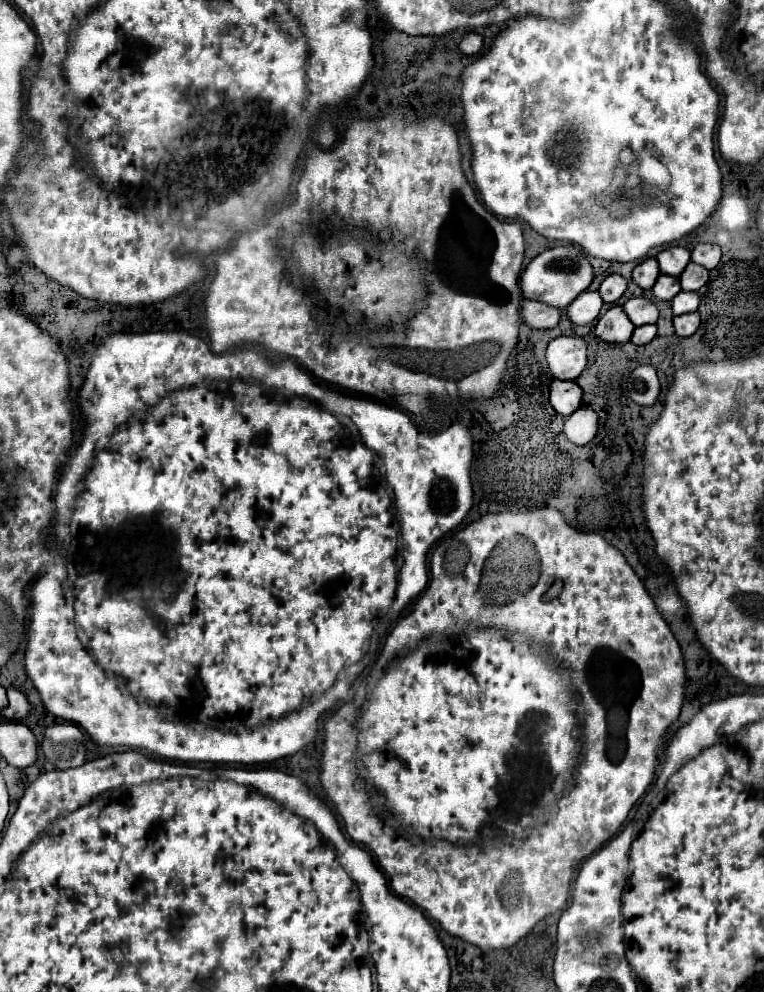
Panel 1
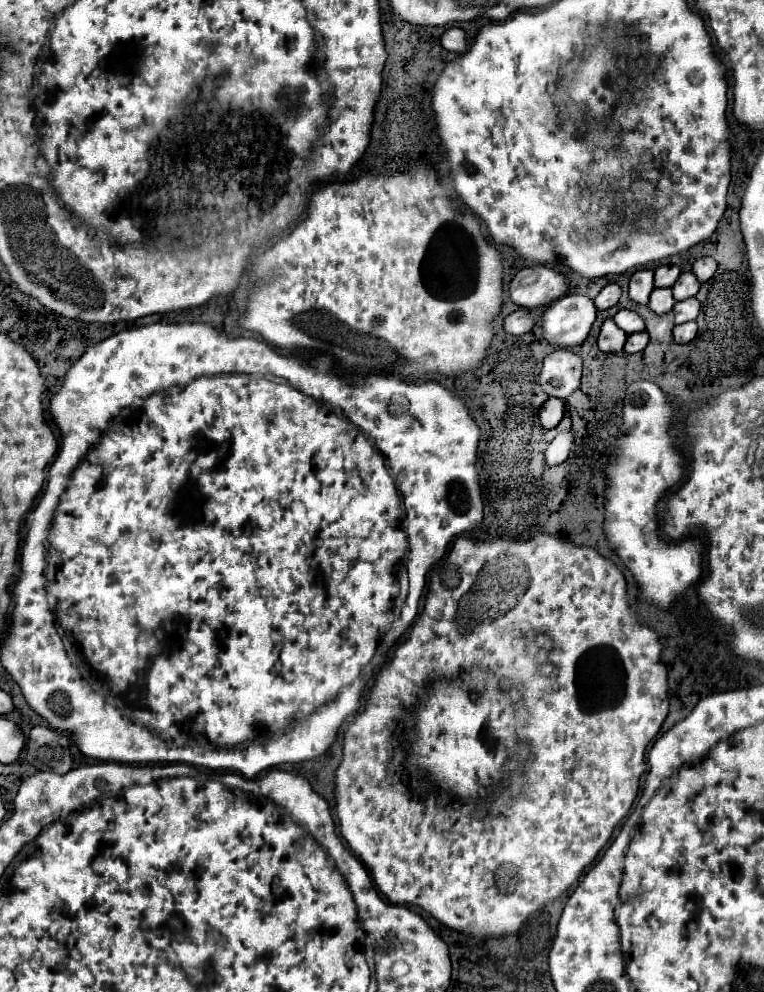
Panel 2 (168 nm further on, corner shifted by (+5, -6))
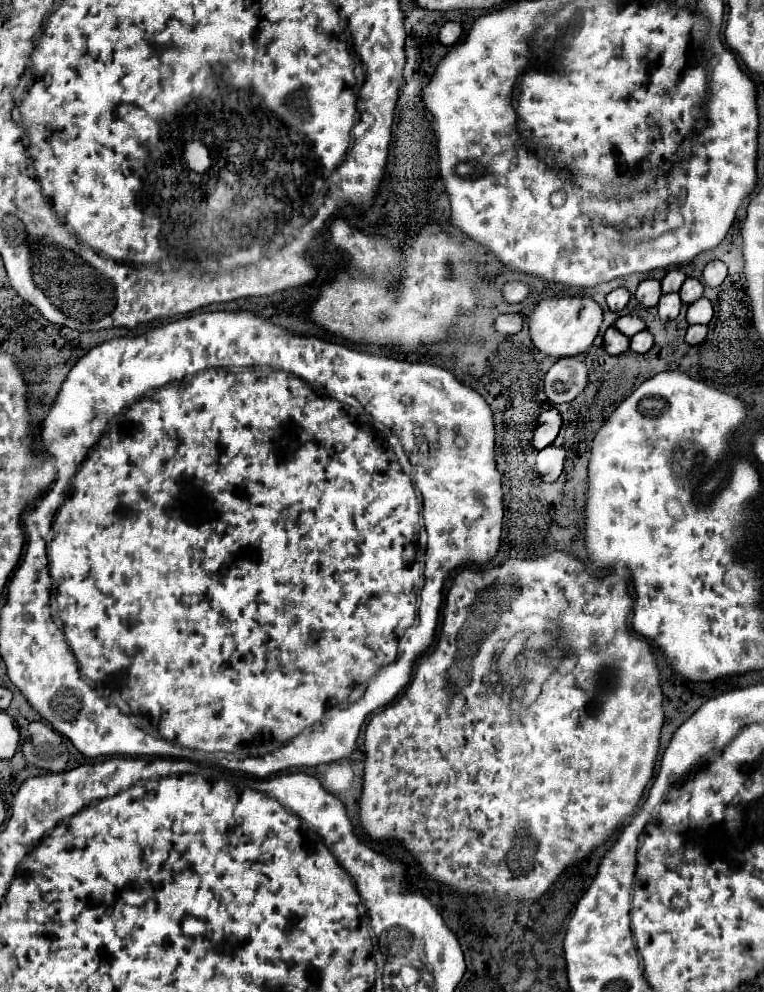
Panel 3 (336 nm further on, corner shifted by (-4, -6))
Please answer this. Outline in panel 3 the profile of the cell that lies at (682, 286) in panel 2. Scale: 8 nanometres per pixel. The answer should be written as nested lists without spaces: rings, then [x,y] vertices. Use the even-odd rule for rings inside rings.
[[[686,279],[682,289],[678,291],[678,295],[680,295],[682,303],[690,305],[690,303],[694,303],[694,301],[698,301],[702,297],[702,291],[704,291],[704,287],[702,287],[702,283],[698,279]]]

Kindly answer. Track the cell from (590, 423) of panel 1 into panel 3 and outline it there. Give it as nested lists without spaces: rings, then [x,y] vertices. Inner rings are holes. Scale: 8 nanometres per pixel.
[[[546,447],[542,451],[538,451],[536,455],[536,471],[542,475],[542,479],[546,483],[552,483],[560,477],[562,467],[564,467],[564,449],[562,447]]]

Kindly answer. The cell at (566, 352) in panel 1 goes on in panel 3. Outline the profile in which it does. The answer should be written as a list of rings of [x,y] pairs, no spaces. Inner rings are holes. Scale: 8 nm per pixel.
[[[576,357],[558,359],[544,377],[544,393],[552,403],[570,403],[588,383],[588,369]]]

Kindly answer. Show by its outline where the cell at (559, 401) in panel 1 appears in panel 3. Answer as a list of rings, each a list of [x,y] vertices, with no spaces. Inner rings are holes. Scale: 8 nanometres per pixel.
[[[552,407],[548,411],[544,411],[538,419],[538,429],[534,431],[534,439],[532,439],[532,447],[536,451],[552,445],[552,441],[556,439],[558,431],[560,431],[560,425],[562,425],[562,417],[560,413]]]

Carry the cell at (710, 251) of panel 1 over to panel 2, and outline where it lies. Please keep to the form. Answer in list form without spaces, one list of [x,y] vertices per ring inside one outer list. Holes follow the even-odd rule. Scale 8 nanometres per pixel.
[[[699,257],[693,263],[693,273],[697,275],[699,281],[707,281],[713,277],[713,273],[717,271],[717,261],[713,257]]]

